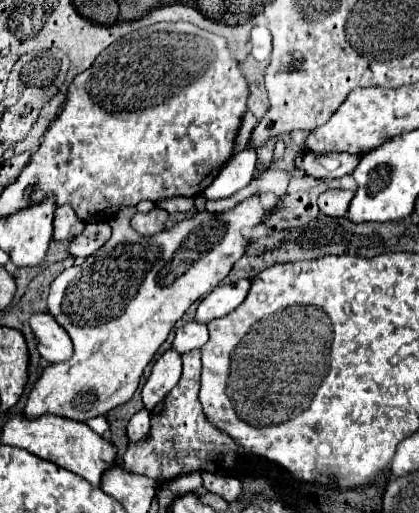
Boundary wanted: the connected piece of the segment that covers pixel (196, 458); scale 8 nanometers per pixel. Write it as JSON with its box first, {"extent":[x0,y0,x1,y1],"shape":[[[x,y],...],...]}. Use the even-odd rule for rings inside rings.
{"extent":[123,351,237,481],"shape":[[[189,351],[183,355],[183,373],[173,391],[167,393],[163,403],[151,413],[151,431],[147,441],[131,443],[123,465],[131,473],[155,477],[159,481],[171,481],[183,473],[209,471],[209,465],[221,463],[221,471],[229,471],[237,463],[235,441],[213,427],[199,403],[199,375],[201,375],[201,351]]]}

